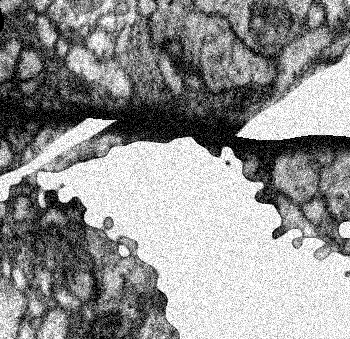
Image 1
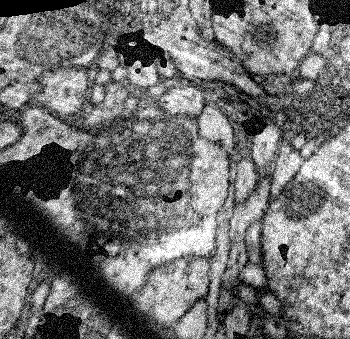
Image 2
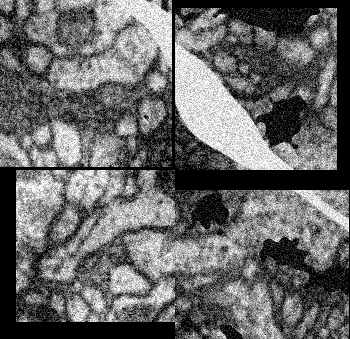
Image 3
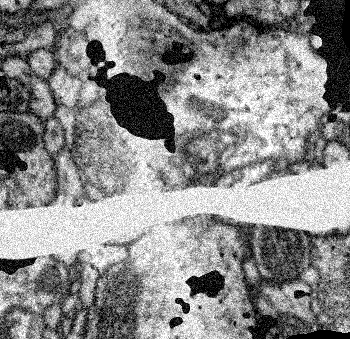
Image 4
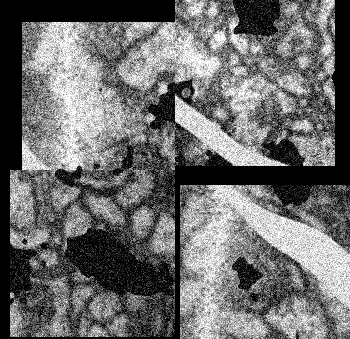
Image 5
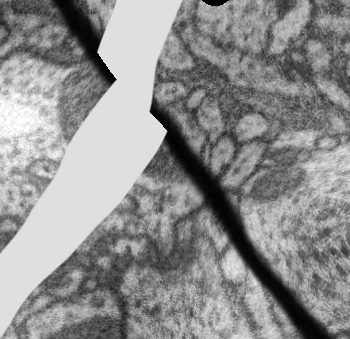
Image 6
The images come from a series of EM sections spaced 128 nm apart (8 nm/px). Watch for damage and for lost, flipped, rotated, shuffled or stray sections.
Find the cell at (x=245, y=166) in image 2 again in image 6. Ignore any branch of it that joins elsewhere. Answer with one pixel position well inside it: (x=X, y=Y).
(x=222, y=151)

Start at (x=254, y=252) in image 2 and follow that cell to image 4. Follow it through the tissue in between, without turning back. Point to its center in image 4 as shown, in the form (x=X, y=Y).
(x=54, y=136)

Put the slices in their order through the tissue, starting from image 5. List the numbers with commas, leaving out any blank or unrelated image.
5, 1, 3, 2, 6, 4

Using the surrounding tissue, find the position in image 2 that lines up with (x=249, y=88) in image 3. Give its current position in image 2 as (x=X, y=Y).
(x=92, y=125)

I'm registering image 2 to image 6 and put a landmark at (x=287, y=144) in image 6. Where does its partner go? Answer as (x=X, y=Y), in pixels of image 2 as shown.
(x=291, y=151)

